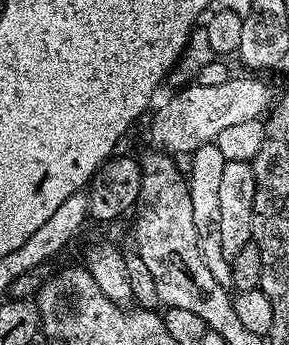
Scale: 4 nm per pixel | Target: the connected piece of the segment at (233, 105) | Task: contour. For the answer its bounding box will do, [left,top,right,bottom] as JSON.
[151,76,273,156]

